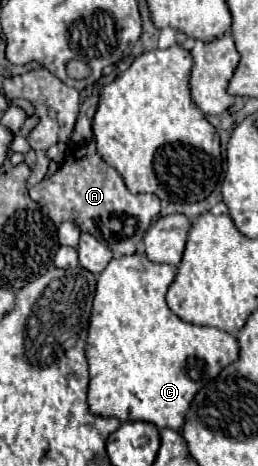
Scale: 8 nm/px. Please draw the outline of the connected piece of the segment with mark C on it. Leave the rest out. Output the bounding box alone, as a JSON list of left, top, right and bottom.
[87,252,239,430]

